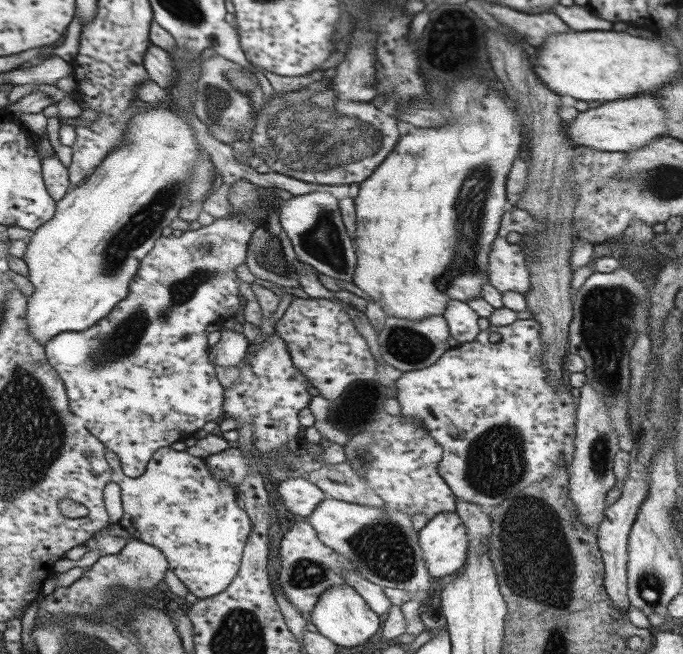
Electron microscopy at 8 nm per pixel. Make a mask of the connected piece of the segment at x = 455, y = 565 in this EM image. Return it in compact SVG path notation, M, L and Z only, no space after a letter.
M455 511L438 513L418 532L429 573L442 580L464 567L468 555L468 529Z

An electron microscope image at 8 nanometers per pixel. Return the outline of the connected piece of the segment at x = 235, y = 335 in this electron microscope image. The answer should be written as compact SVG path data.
M221 326L219 331L222 332L222 336L220 341L210 349L210 358L218 366L241 365L250 345L248 339L234 329Z

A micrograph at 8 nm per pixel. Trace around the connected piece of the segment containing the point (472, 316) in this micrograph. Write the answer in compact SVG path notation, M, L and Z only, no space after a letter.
M450 299L443 317L447 320L451 336L459 344L472 342L481 331L478 328L478 313L467 302Z

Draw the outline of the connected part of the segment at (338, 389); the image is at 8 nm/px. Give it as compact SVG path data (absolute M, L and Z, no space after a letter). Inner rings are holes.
M295 297L273 328L289 346L293 366L309 379L314 392L329 401L340 397L354 381L372 380L376 376L376 362L370 348L340 302Z

